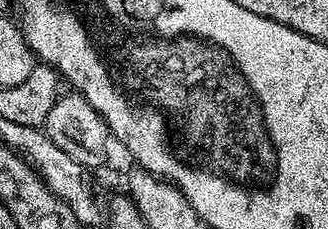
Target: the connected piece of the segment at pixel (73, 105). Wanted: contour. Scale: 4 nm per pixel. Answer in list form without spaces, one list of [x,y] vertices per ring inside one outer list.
[[[80,93],[62,94],[51,105],[51,113],[47,113],[47,121],[44,125],[44,133],[63,149],[75,161],[79,161],[82,167],[110,167],[113,171],[128,172],[134,166],[133,157],[129,150],[120,143],[105,124],[105,118],[97,112]]]

